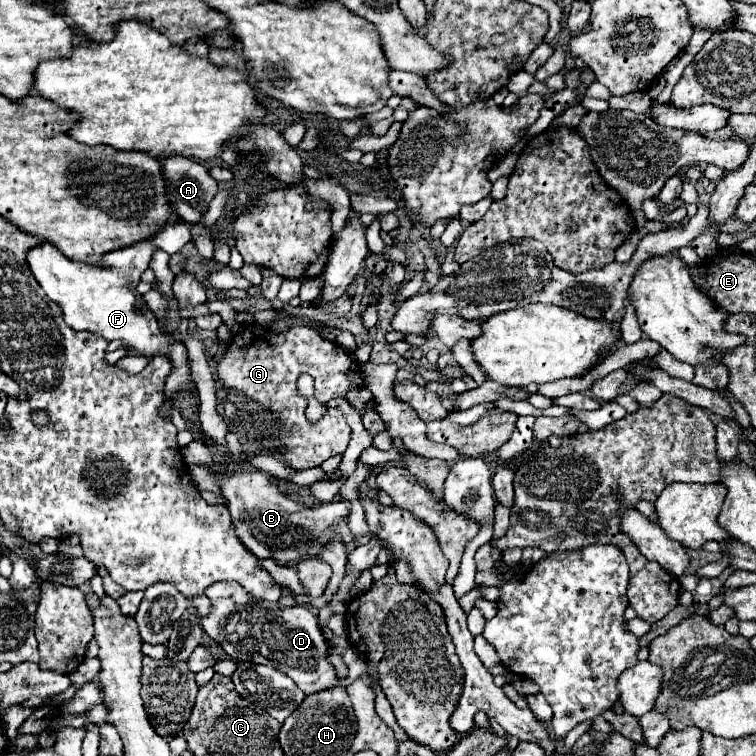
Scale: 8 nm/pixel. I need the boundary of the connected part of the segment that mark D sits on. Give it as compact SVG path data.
M216 582L204 594L210 598L212 612L202 618L202 628L230 658L274 666L292 678L304 694L340 686L330 662L332 646L318 626L318 616L308 606L280 608L276 602L254 600L238 582Z

